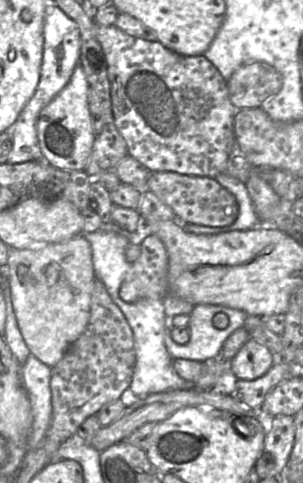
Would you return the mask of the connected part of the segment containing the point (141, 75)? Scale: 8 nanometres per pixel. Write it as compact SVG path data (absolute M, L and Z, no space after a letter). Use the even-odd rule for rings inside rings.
M96 23L96 38L100 43L107 62L107 74L110 82L110 97L114 123L127 145L127 154L139 161L151 172L171 171L183 175L211 177L224 173L228 168L229 157L233 157L235 150L234 116L237 108L231 103L227 81L218 69L203 54L185 56L178 54L159 41L148 41L134 37L122 31L115 25L103 26Z

